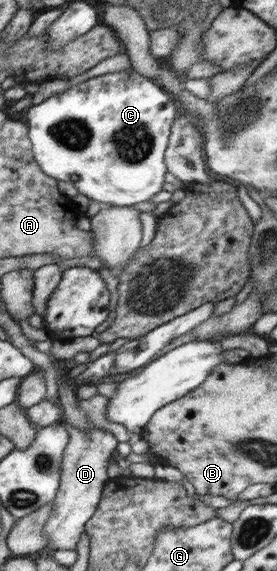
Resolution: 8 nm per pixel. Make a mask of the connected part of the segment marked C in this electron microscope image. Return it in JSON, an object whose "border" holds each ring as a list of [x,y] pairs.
{"border":[[[133,68],[92,77],[74,85],[64,94],[30,106],[28,126],[35,160],[48,176],[73,182],[77,190],[102,206],[132,206],[148,202],[164,190],[164,148],[168,130],[176,116],[176,106],[160,84]]]}

